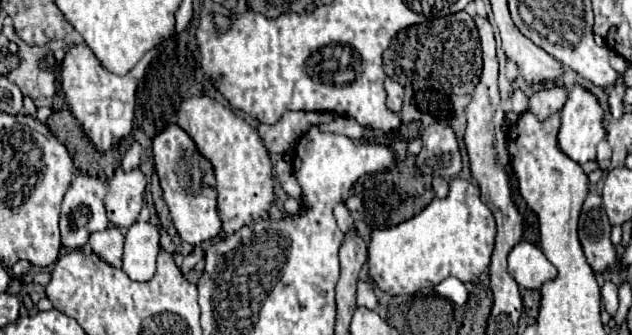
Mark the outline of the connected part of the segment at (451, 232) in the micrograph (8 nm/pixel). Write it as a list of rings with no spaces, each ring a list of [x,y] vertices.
[[[457,177],[451,181],[451,191],[445,199],[435,197],[413,219],[371,233],[367,245],[369,281],[391,297],[435,287],[447,277],[471,283],[489,267],[493,241],[495,219],[489,207],[479,199],[479,187]]]

